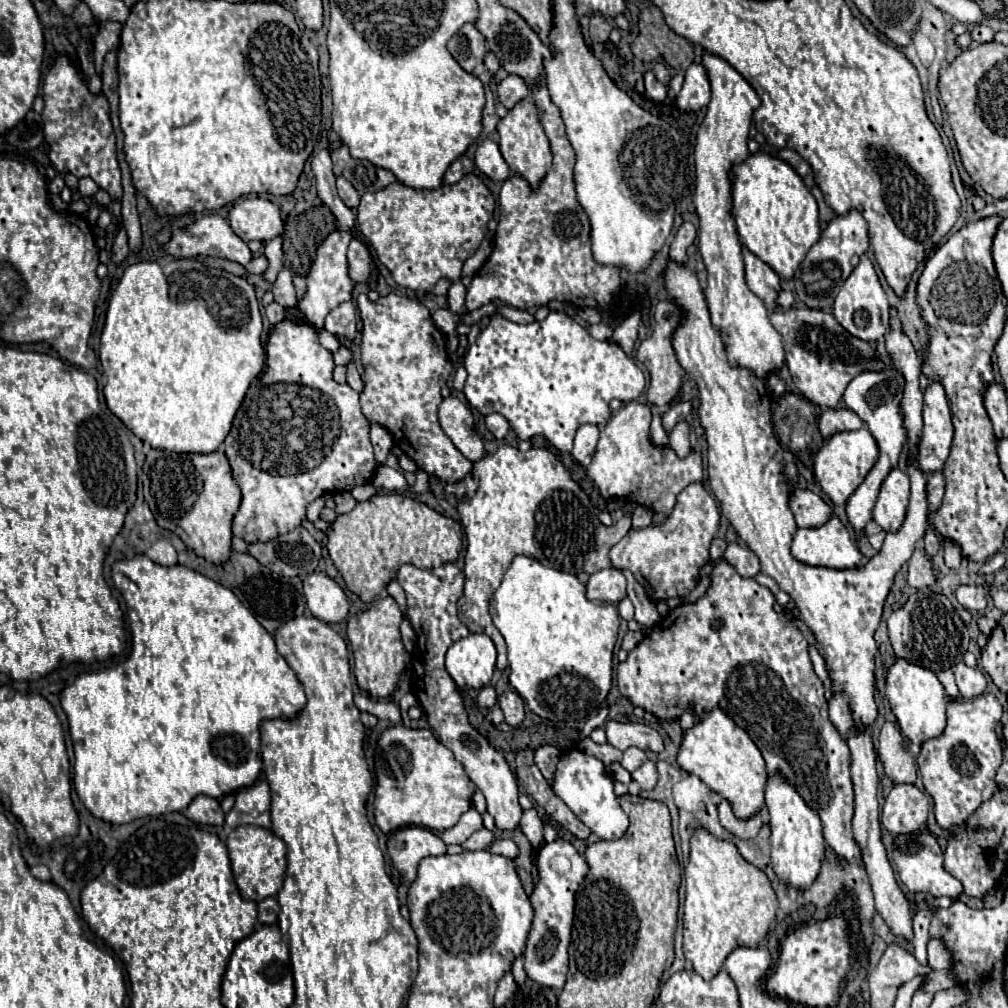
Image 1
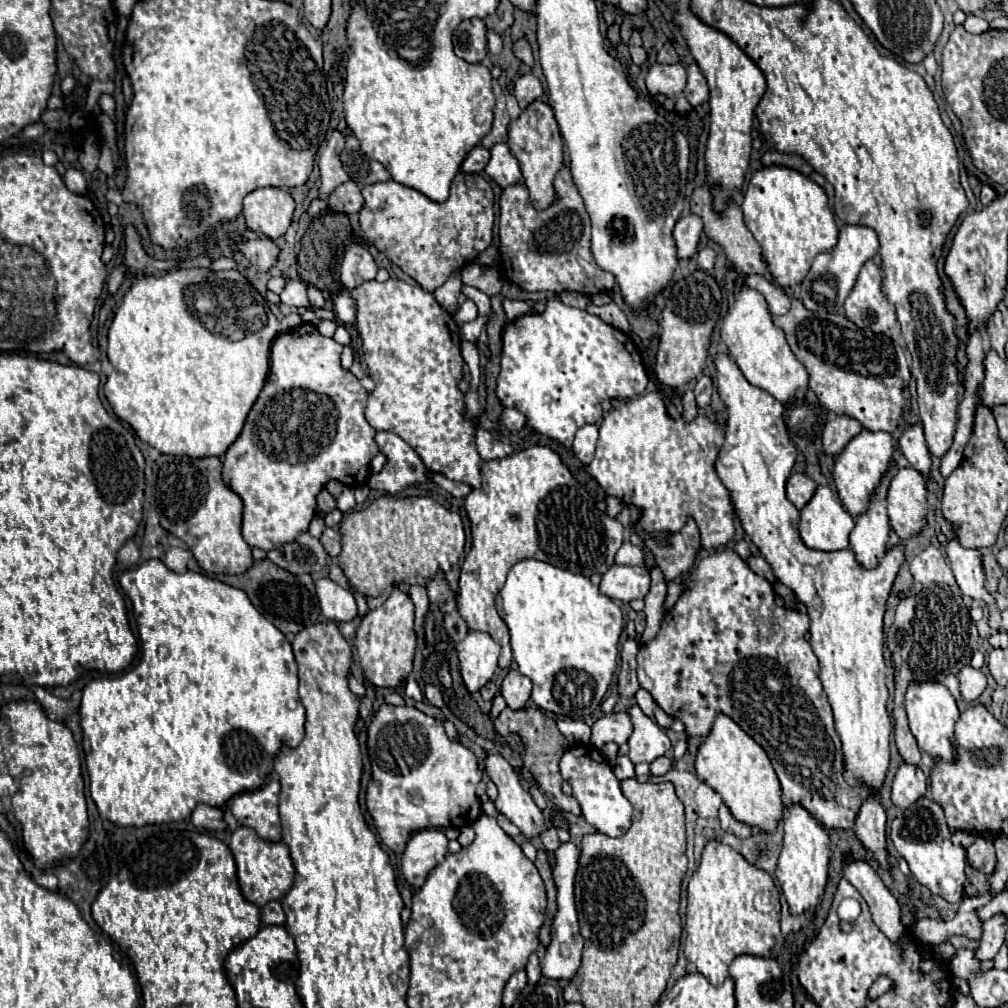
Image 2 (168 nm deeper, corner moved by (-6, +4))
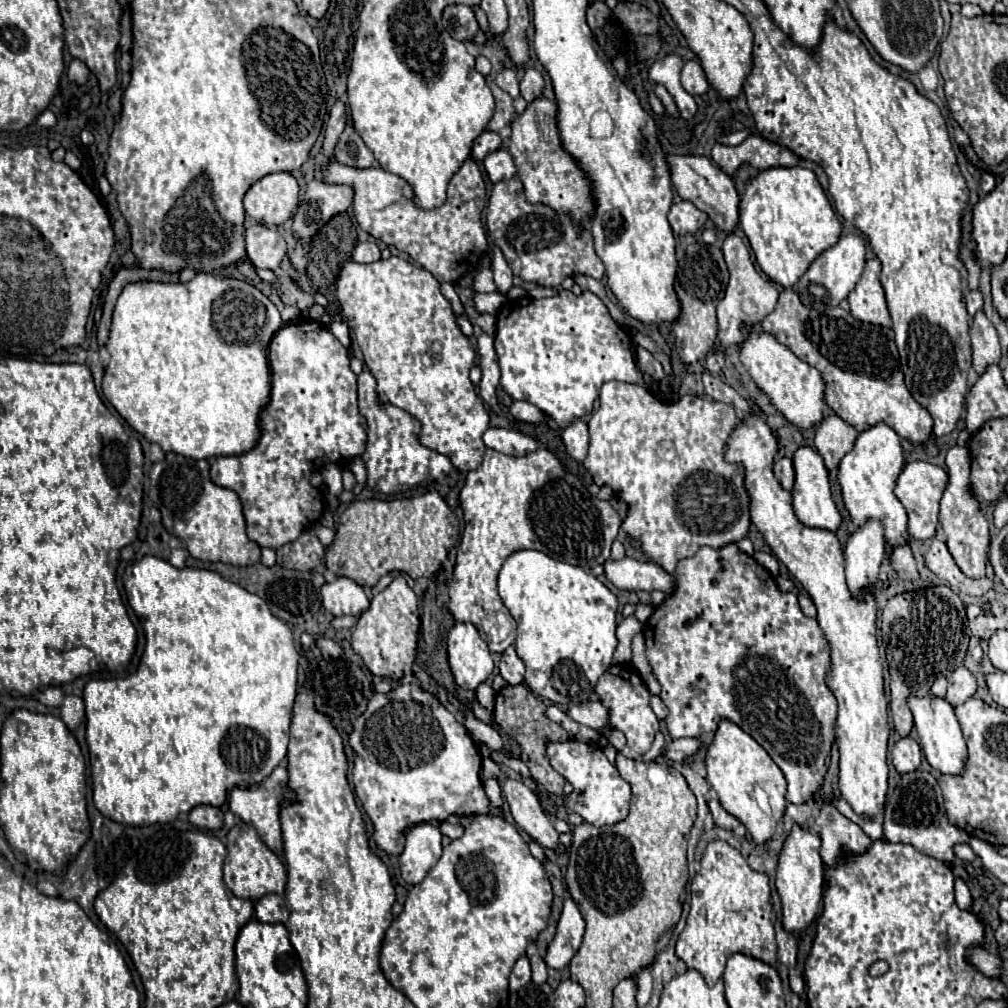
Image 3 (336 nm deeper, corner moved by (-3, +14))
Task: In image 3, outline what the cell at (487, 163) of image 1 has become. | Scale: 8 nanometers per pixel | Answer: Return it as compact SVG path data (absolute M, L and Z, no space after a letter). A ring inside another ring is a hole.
M500 148L492 154L488 154L484 158L484 168L488 172L488 178L492 182L500 182L506 178L514 178L516 176L516 166L512 162L512 156L506 148Z

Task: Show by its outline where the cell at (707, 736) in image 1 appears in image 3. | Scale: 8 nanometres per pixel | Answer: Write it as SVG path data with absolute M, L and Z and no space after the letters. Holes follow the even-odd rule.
M722 720L706 750L706 768L708 782L712 790L716 790L724 810L746 826L752 842L768 842L774 836L776 824L782 820L786 808L786 778L768 752L740 726Z

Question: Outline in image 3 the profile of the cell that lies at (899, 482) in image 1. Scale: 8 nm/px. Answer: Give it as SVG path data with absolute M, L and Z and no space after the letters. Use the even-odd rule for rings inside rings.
M910 462L904 466L902 474L896 480L894 494L904 504L908 512L908 534L916 540L928 540L936 534L938 528L938 504L948 484L948 472L930 462Z

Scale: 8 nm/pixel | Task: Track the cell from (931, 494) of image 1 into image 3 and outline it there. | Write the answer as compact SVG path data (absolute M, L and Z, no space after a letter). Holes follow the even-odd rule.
M968 290L966 292L966 306L968 306L968 314L972 318L982 308L982 292L980 290Z

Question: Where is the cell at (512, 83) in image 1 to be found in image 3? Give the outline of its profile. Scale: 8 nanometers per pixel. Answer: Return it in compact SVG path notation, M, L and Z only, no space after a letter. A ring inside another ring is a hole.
M528 68L526 74L524 74L524 78L522 78L522 82L520 82L520 92L522 92L522 96L524 96L526 102L532 102L532 100L536 100L536 98L542 96L544 86L546 84L544 84L542 74L538 70L534 70L534 68Z

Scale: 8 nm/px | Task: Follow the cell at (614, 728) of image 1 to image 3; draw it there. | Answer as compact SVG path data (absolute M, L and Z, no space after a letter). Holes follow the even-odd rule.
M584 702L578 706L572 706L566 710L566 714L584 726L604 730L606 732L606 720L608 720L608 710L600 702Z

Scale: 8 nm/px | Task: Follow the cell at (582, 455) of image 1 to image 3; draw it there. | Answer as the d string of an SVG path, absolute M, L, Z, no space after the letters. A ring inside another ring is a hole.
M574 420L562 430L562 442L572 460L582 462L588 454L588 426L584 420Z

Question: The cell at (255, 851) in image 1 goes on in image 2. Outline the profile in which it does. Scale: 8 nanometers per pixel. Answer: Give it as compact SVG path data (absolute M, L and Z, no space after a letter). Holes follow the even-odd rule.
M239 826L231 836L229 848L237 862L237 878L245 900L257 906L265 906L269 900L281 900L289 892L295 878L295 866L291 862L291 852L285 842L265 842L257 836L253 828Z

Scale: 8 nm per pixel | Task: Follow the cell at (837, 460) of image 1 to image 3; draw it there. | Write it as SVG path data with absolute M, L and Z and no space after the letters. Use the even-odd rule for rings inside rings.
M876 424L870 430L858 434L854 448L842 458L838 468L838 482L842 486L844 506L852 518L852 524L864 526L868 520L882 522L884 540L892 546L890 564L900 580L918 580L920 572L916 566L916 558L908 546L908 516L902 502L894 494L896 480L904 470L904 452L900 444L900 436L886 424Z

